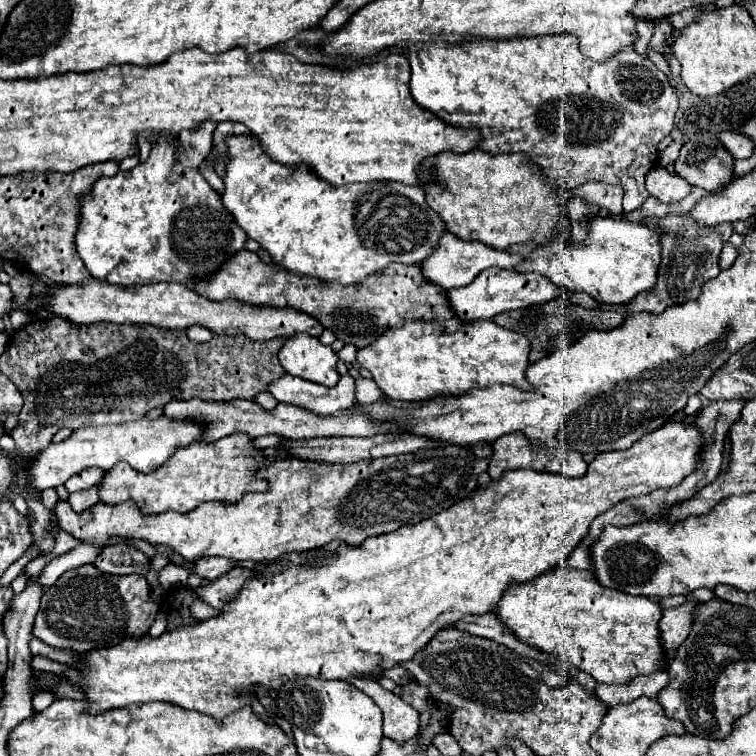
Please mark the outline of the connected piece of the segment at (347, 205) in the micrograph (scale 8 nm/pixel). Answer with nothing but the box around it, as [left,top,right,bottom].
[222,135,446,285]

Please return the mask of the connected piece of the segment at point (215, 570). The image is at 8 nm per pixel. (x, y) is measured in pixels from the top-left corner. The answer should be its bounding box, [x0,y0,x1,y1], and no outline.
[194,557,236,581]

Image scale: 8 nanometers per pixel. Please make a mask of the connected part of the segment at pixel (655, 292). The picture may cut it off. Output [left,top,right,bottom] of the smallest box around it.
[628,215,734,313]

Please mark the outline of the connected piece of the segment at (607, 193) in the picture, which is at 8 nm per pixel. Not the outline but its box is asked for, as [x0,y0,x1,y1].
[574,183,624,215]

